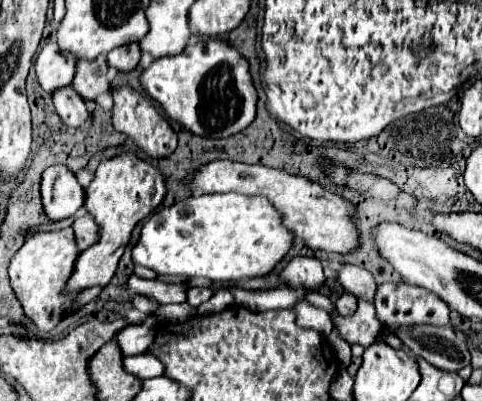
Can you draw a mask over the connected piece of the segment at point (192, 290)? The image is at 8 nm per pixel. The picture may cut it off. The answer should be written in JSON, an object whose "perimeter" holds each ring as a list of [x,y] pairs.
{"perimeter":[[[188,287],[188,291],[186,291],[186,301],[188,301],[192,307],[198,307],[200,303],[208,301],[212,295],[214,295],[212,289],[206,289],[206,287]]]}

